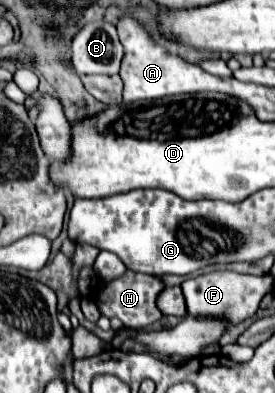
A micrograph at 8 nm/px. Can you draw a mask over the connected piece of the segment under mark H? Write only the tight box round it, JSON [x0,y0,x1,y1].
[95,270,163,328]

